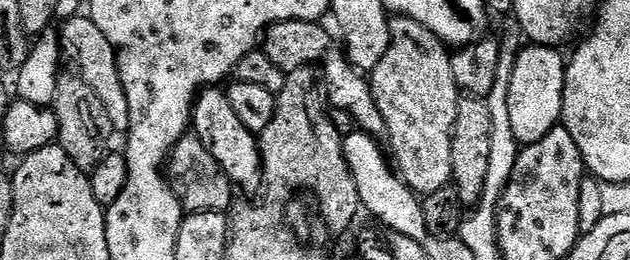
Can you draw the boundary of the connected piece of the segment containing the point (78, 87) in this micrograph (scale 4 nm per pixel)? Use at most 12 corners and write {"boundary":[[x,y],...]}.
{"boundary":[[59,74],[56,143],[89,173],[116,132],[96,89]]}

